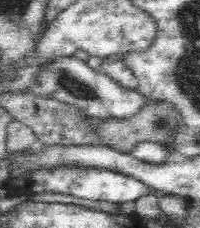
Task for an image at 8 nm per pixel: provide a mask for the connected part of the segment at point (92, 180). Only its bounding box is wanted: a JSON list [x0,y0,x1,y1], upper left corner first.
[29,167,154,209]

